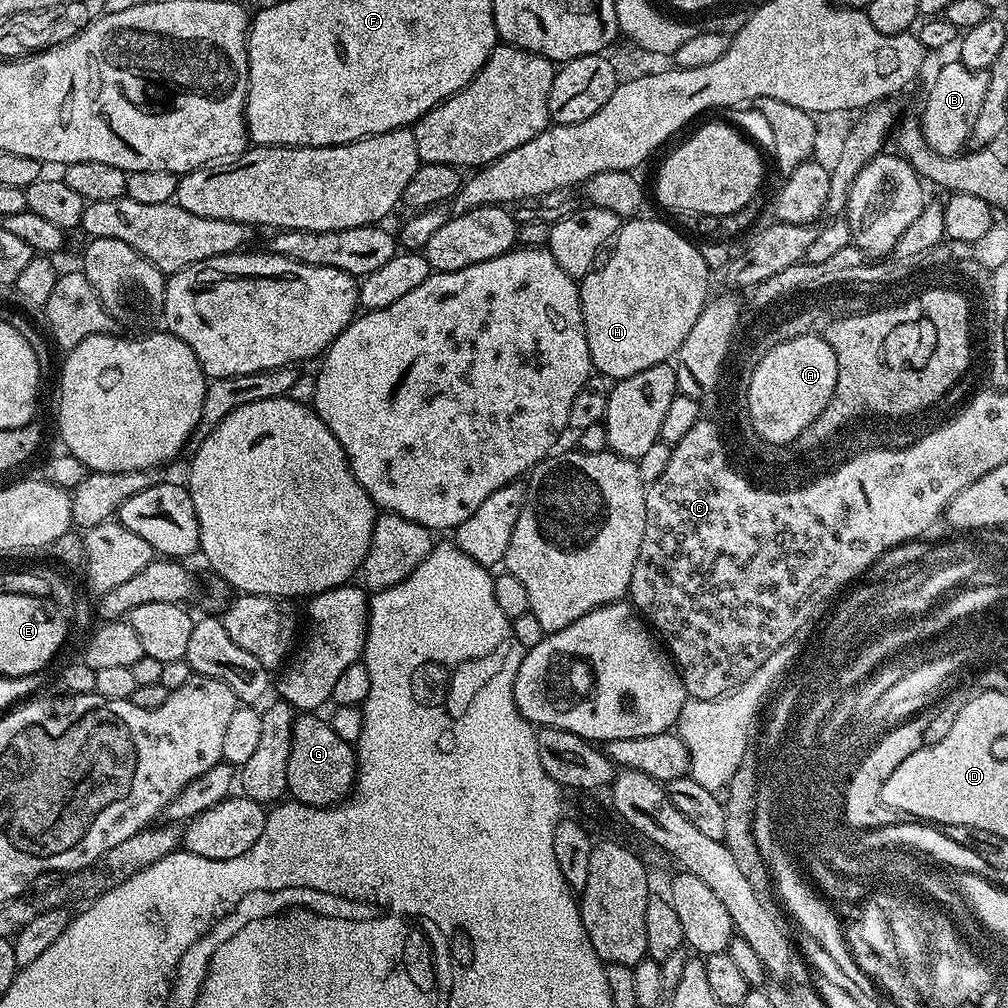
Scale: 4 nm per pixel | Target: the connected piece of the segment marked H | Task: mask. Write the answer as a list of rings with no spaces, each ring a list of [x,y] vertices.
[[[640,219],[621,223],[611,245],[612,257],[579,281],[592,366],[612,382],[671,361],[710,299],[703,254],[670,225]]]

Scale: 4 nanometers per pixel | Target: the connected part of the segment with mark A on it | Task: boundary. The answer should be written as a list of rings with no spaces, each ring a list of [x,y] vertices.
[[[805,331],[801,335],[776,342],[776,352],[773,356],[768,356],[765,364],[760,364],[760,372],[747,377],[752,384],[754,427],[772,440],[791,438],[796,430],[806,427],[810,414],[815,414],[818,406],[822,406],[824,400],[829,400],[832,383],[838,382],[838,358],[834,358],[834,350],[828,345],[827,340],[816,332]]]

